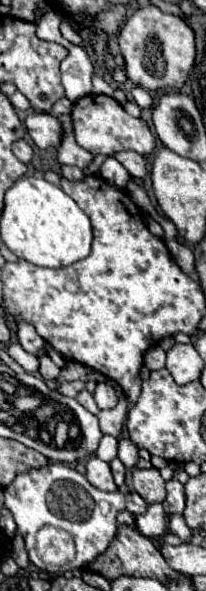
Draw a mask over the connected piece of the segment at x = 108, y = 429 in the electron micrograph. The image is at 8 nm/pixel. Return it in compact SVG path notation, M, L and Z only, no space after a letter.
M118 393L118 397L120 397L120 405L122 405L122 407L114 407L114 409L110 409L110 413L98 413L100 431L102 431L104 435L112 435L112 437L120 437L120 435L122 435L128 407L126 407L126 397L124 397L124 393Z

